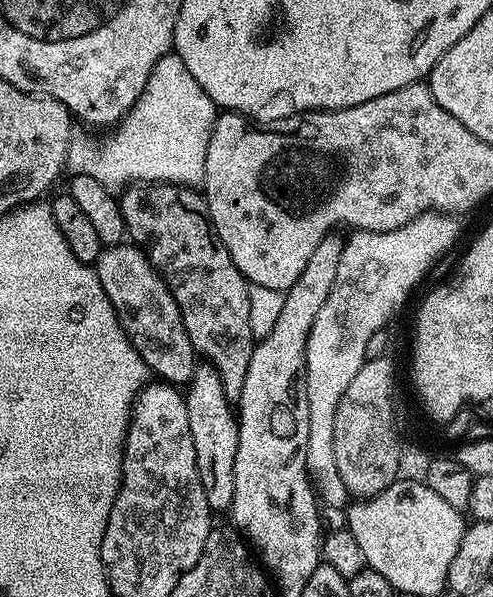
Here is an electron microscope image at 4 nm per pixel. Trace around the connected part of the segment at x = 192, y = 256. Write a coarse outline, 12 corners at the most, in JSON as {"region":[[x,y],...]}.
{"region":[[129,185],[129,241],[224,392],[244,392],[251,283],[189,185]]}

